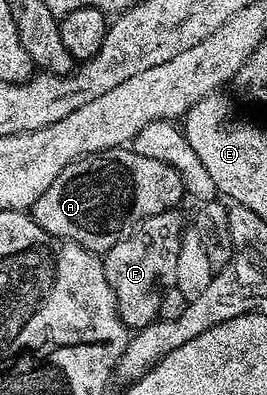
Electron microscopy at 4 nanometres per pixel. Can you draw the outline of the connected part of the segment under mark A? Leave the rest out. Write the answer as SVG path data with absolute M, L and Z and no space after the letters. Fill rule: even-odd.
M130 148L103 149L100 153L89 153L86 157L71 161L45 187L33 205L30 206L30 216L35 222L50 233L52 237L61 237L64 241L77 243L83 249L89 249L96 255L106 254L118 243L119 238L130 233L140 221L158 213L165 213L176 208L175 204L185 197L183 180L179 172L157 159L149 159L131 152Z

